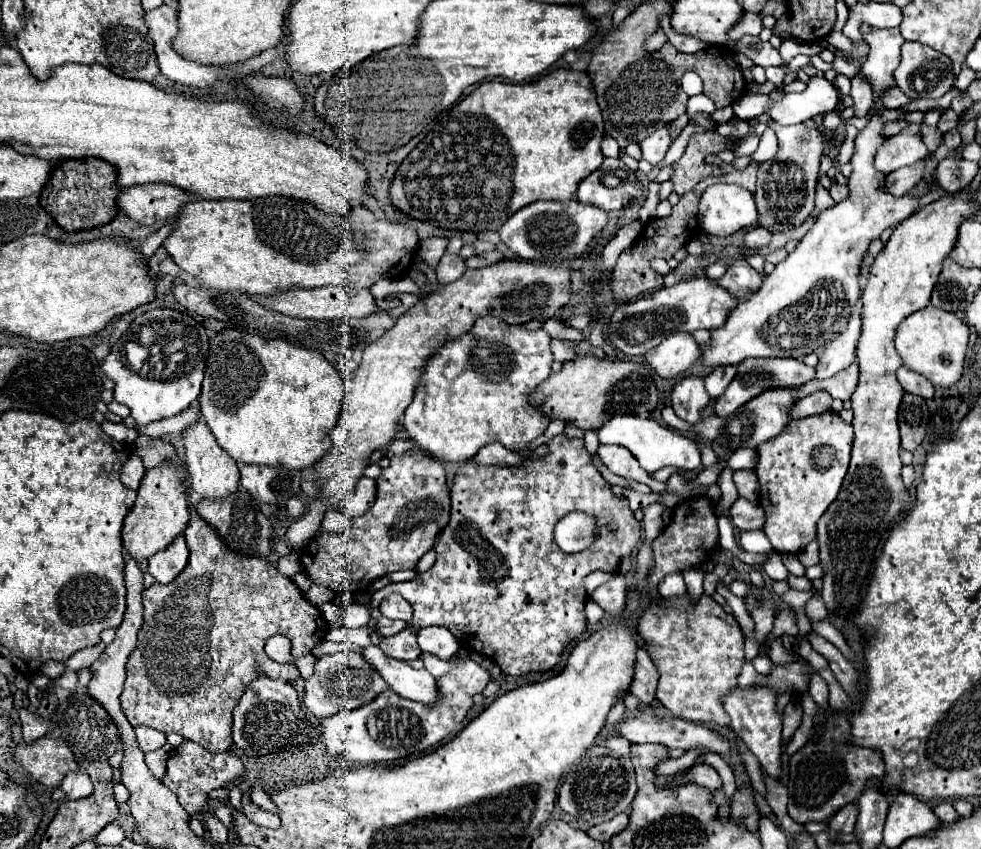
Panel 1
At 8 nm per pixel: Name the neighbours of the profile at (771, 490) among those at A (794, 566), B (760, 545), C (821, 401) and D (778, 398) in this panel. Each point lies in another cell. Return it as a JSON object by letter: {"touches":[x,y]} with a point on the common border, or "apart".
{"A":{"touches":[789,553]},"B":{"touches":[768,539]},"C":{"touches":[811,415]},"D":{"touches":[776,436]}}

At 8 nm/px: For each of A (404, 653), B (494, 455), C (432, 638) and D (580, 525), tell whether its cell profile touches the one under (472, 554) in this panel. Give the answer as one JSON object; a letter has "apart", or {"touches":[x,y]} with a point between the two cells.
{"A":{"touches":[399,631]},"B":{"touches":[496,464]},"C":{"touches":[446,629]},"D":{"touches":[583,549]}}

